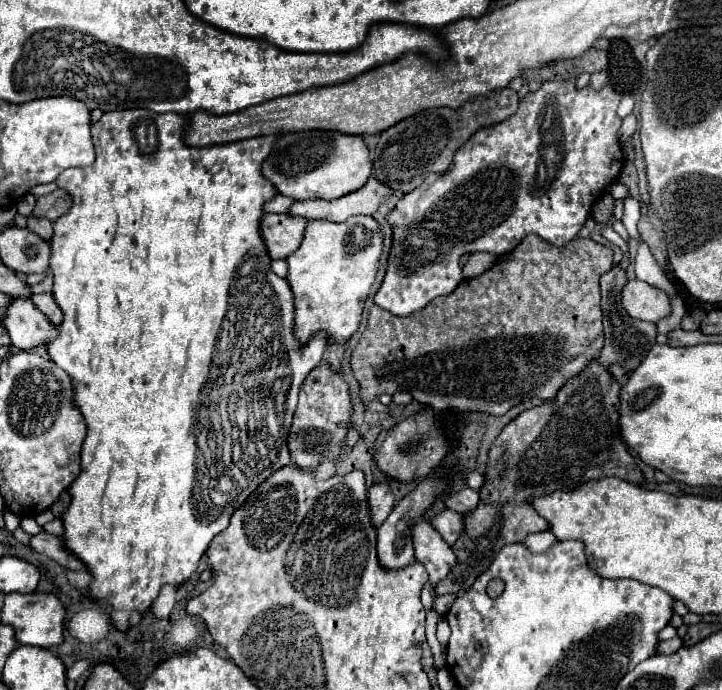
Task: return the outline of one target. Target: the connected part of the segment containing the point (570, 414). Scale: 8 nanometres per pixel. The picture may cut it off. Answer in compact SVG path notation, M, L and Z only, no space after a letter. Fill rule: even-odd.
M597 358L589 364L591 366L585 366L577 378L565 382L565 386L557 392L557 398L523 410L495 438L489 450L485 480L479 488L481 502L477 504L475 512L463 514L461 540L451 546L457 556L457 568L453 566L447 578L437 584L437 596L465 592L479 578L479 574L491 566L493 558L505 544L523 542L529 534L549 528L545 518L541 518L527 502L531 496L543 496L555 490L573 490L603 476L617 476L645 488L665 490L675 496L689 492L705 494L703 488L693 488L681 482L659 486L643 482L643 472L639 470L635 458L627 452L627 446L619 434L619 416L615 406L619 402L621 386L611 372L597 362ZM501 472L505 472L503 478L499 476Z

